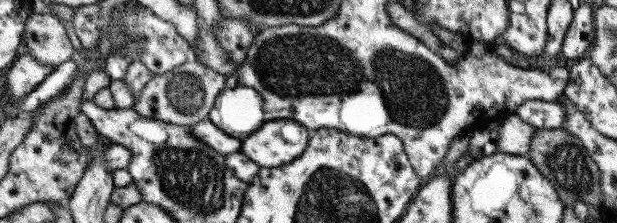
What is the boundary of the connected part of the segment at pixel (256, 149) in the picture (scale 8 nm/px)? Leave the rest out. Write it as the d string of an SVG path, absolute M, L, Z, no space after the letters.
M272 120L242 140L240 152L258 168L281 167L306 149L308 139L307 132L298 123Z

